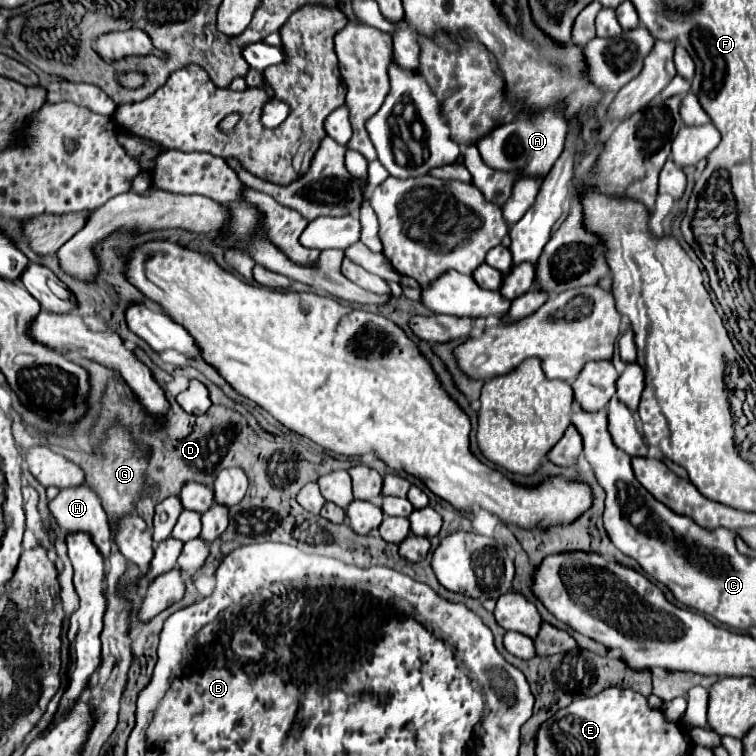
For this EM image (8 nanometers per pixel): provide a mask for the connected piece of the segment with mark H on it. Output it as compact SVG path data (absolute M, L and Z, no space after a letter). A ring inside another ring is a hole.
M88 486L62 488L60 494L50 500L50 510L56 522L66 528L66 532L84 530L90 532L94 544L104 558L110 554L110 524L100 496Z

